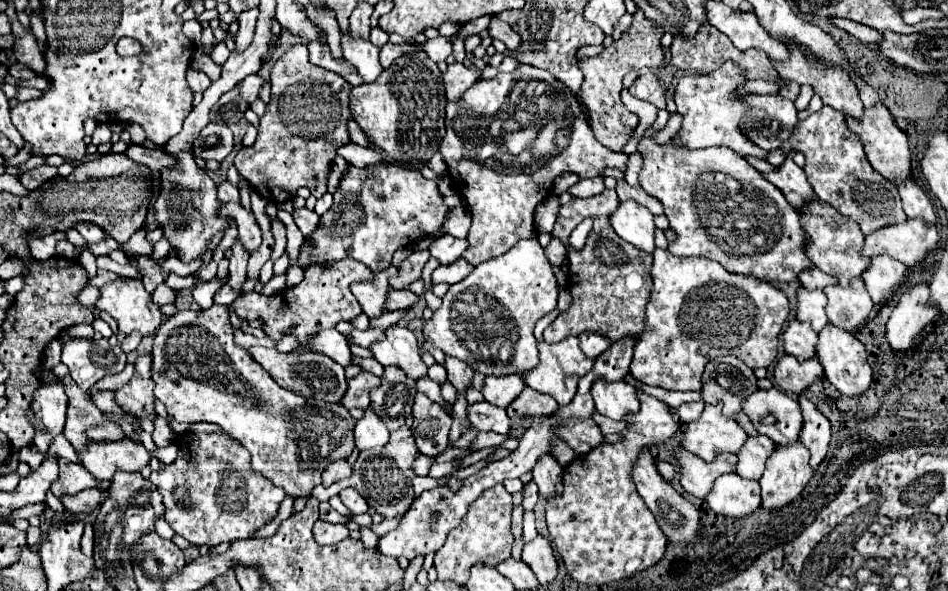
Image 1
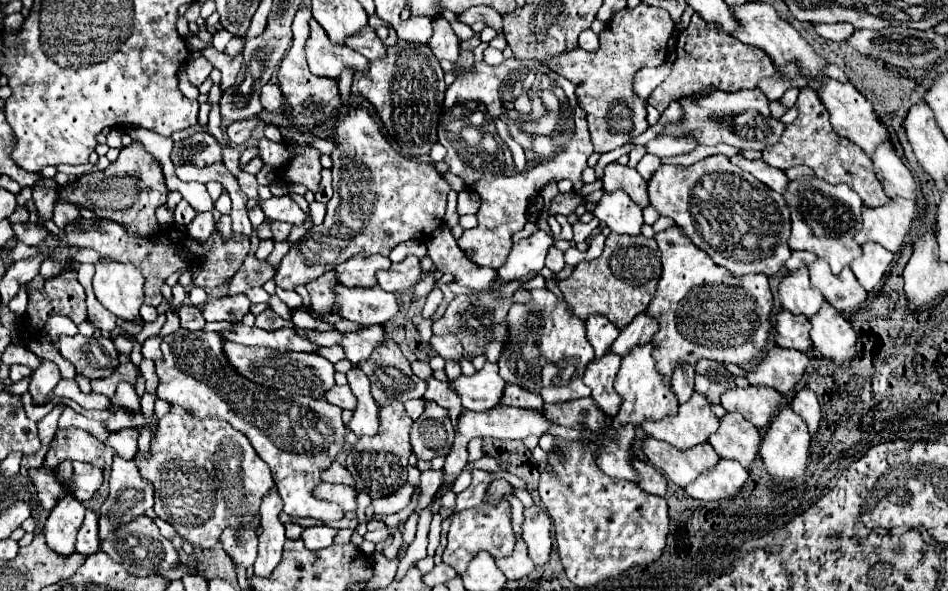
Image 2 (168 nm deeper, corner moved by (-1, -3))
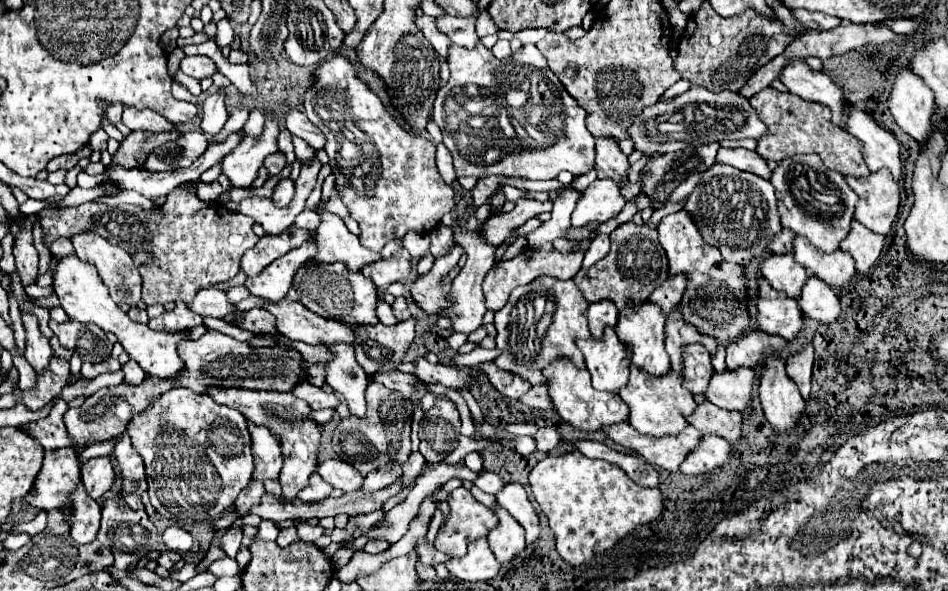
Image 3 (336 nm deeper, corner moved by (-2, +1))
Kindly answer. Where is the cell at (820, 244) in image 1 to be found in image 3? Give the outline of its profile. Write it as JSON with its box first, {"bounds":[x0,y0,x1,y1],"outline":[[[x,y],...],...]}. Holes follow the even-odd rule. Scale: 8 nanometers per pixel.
{"bounds":[770,154,858,252],"outline":[[[796,154],[778,162],[778,168],[772,170],[770,182],[776,188],[782,226],[806,236],[818,250],[830,252],[840,248],[840,240],[850,230],[854,202],[858,200],[850,186],[846,186],[842,174],[826,168],[818,154]]]}

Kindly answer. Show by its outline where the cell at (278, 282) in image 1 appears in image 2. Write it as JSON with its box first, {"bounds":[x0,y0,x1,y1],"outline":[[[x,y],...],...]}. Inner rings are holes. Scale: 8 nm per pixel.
{"bounds":[277,108,451,290],"outline":[[[363,108],[349,110],[347,116],[337,116],[335,132],[339,148],[331,154],[333,198],[327,202],[323,224],[309,228],[277,268],[277,286],[285,290],[317,280],[357,254],[389,256],[401,242],[425,242],[437,226],[443,226],[447,192],[451,188],[433,164],[419,164],[401,156]]]}

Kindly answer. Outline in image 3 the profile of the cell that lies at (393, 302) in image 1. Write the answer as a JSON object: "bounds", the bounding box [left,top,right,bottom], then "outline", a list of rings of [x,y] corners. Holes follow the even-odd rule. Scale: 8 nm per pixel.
{"bounds":[292,260,378,326],"outline":[[[308,260],[306,264],[302,264],[296,270],[292,288],[298,292],[300,302],[322,318],[334,318],[336,322],[344,322],[350,326],[378,322],[378,318],[376,318],[376,300],[378,300],[376,286],[368,278],[362,278],[360,272],[348,272],[344,262],[322,264],[318,260]]]}

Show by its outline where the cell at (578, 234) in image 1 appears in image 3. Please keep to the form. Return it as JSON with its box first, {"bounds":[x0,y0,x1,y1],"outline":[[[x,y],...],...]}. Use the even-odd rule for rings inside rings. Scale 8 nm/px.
{"bounds":[574,180,624,226],"outline":[[[594,180],[578,200],[574,210],[574,226],[584,226],[588,222],[606,222],[624,208],[618,184],[610,180]]]}

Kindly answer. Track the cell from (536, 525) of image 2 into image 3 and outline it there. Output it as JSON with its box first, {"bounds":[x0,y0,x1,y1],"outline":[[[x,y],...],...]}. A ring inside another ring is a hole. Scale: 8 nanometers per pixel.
{"bounds":[496,482,540,544],"outline":[[[510,482],[496,494],[496,500],[526,530],[526,542],[532,544],[540,534],[540,524],[538,524],[538,514],[530,504],[524,486],[518,484],[518,482]]]}

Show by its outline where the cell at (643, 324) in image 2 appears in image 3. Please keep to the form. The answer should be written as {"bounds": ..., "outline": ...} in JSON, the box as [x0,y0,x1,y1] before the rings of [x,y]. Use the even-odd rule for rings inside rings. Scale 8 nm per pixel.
{"bounds":[648,274,686,314],"outline":[[[678,274],[678,276],[670,276],[664,284],[660,284],[648,300],[656,302],[664,314],[668,314],[672,310],[672,306],[676,306],[682,300],[682,294],[686,290],[686,276]]]}

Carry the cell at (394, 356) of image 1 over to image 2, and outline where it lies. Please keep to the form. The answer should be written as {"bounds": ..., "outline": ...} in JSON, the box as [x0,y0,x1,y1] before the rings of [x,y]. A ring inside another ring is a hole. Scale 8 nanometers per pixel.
{"bounds":[341,324,387,364],"outline":[[[375,324],[375,326],[367,326],[359,332],[351,332],[345,334],[341,346],[345,348],[345,356],[347,360],[351,360],[353,364],[361,364],[365,360],[371,358],[371,354],[387,340],[387,332],[383,326]]]}

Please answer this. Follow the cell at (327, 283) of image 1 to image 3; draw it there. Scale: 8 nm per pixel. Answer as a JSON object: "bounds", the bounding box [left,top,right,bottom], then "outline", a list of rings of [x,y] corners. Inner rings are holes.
{"bounds":[188,288,234,318],"outline":[[[218,288],[198,290],[196,296],[188,302],[188,308],[200,316],[214,316],[214,318],[222,318],[224,314],[234,310],[234,306],[228,304],[226,300],[226,292]]]}

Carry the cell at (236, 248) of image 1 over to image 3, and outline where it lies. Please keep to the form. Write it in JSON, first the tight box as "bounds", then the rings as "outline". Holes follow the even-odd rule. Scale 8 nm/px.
{"bounds":[222,110,280,186],"outline":[[[268,110],[264,132],[254,138],[246,136],[238,148],[234,148],[226,158],[222,166],[222,174],[226,174],[232,182],[232,186],[250,186],[258,178],[258,170],[262,168],[262,162],[268,154],[278,152],[278,134],[280,134],[280,116],[274,110]]]}

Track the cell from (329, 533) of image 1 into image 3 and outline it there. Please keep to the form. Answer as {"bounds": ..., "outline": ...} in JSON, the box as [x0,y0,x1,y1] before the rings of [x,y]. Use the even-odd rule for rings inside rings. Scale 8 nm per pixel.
{"bounds":[296,522,324,542],"outline":[[[308,522],[298,524],[296,530],[298,530],[298,536],[300,536],[302,542],[314,542],[316,538],[320,538],[324,534],[324,528],[322,526],[312,526]]]}

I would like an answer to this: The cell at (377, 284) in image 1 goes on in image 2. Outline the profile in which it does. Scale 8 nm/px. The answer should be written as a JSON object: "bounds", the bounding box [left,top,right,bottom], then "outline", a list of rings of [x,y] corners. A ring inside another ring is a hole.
{"bounds":[337,254,391,288],"outline":[[[373,254],[369,258],[349,258],[341,266],[337,266],[337,276],[341,278],[341,284],[349,288],[375,288],[377,286],[377,270],[389,268],[391,260]]]}

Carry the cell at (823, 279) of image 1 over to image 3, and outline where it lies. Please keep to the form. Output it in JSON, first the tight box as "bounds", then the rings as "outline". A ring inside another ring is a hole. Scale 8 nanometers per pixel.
{"bounds":[768,228,792,254],"outline":[[[782,228],[770,242],[768,242],[768,250],[774,252],[774,254],[780,254],[780,252],[792,252],[792,230],[786,230]]]}

